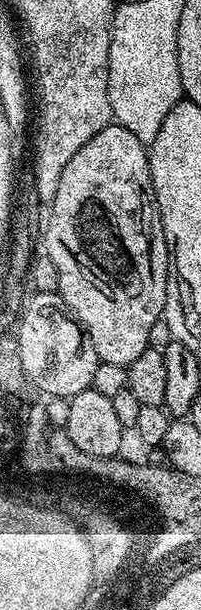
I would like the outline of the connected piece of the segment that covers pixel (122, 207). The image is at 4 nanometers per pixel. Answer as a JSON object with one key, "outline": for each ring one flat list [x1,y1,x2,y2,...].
{"outline":[[111,123,107,127,103,127,103,131,99,131,99,135,87,139,87,143,83,143,83,147,79,147,79,151,75,151,75,155,71,155,71,163,67,163,67,167,63,167,59,187,51,202,53,210,50,213,48,210,47,220,43,225,43,253,44,256,51,259,51,263,55,263,55,271,59,271,57,292,65,300,69,310,76,315,78,323,85,328,85,334,89,336,97,352,98,361,119,363,126,367,135,363,135,359,139,359,139,355,143,355,143,351,149,348,151,327,155,327,155,323,162,320,165,312,165,296,167,295,171,258,160,216,151,204,153,200,153,180,149,174,147,146,139,139,135,139,135,135,131,135,131,131,127,131,122,125]]}

